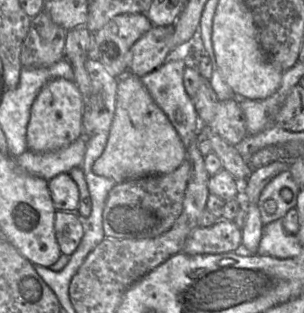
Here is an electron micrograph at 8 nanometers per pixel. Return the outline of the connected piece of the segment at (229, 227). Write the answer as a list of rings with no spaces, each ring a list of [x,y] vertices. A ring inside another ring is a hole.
[[[218,220],[211,227],[196,227],[187,237],[182,253],[223,254],[241,250],[242,231],[234,221]]]

